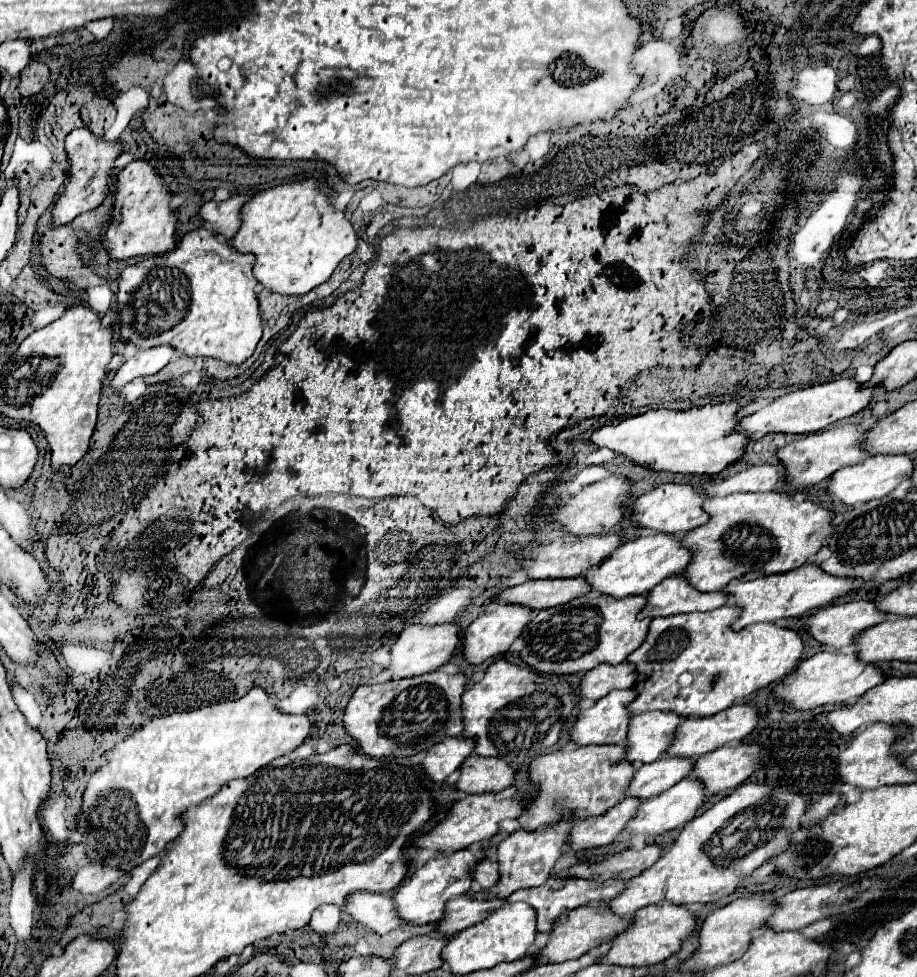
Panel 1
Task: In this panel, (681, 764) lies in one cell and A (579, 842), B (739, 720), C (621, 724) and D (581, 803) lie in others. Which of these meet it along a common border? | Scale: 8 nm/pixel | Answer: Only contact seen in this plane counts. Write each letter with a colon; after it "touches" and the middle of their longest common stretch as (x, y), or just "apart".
A: touches (635, 796)
B: touches (680, 756)
C: apart
D: touches (632, 780)

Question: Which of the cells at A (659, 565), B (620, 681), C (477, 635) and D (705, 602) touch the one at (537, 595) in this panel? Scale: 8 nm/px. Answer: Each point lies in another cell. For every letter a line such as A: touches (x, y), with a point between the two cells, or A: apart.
A: touches (588, 581)
B: apart
C: touches (518, 603)
D: apart

